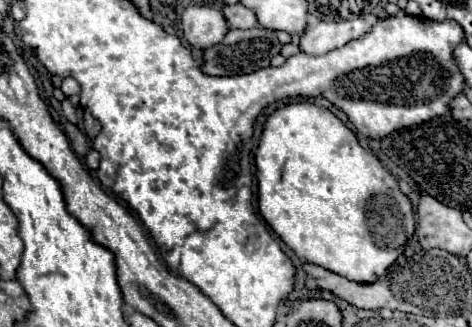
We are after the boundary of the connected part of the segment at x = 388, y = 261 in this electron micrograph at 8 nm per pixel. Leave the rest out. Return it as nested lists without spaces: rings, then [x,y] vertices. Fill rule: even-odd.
[[[294,102],[278,108],[262,130],[256,170],[258,210],[270,228],[300,260],[338,272],[348,280],[372,284],[384,276],[414,234],[412,204],[400,192],[396,178],[370,150],[364,150],[354,132],[326,108],[310,102]]]

